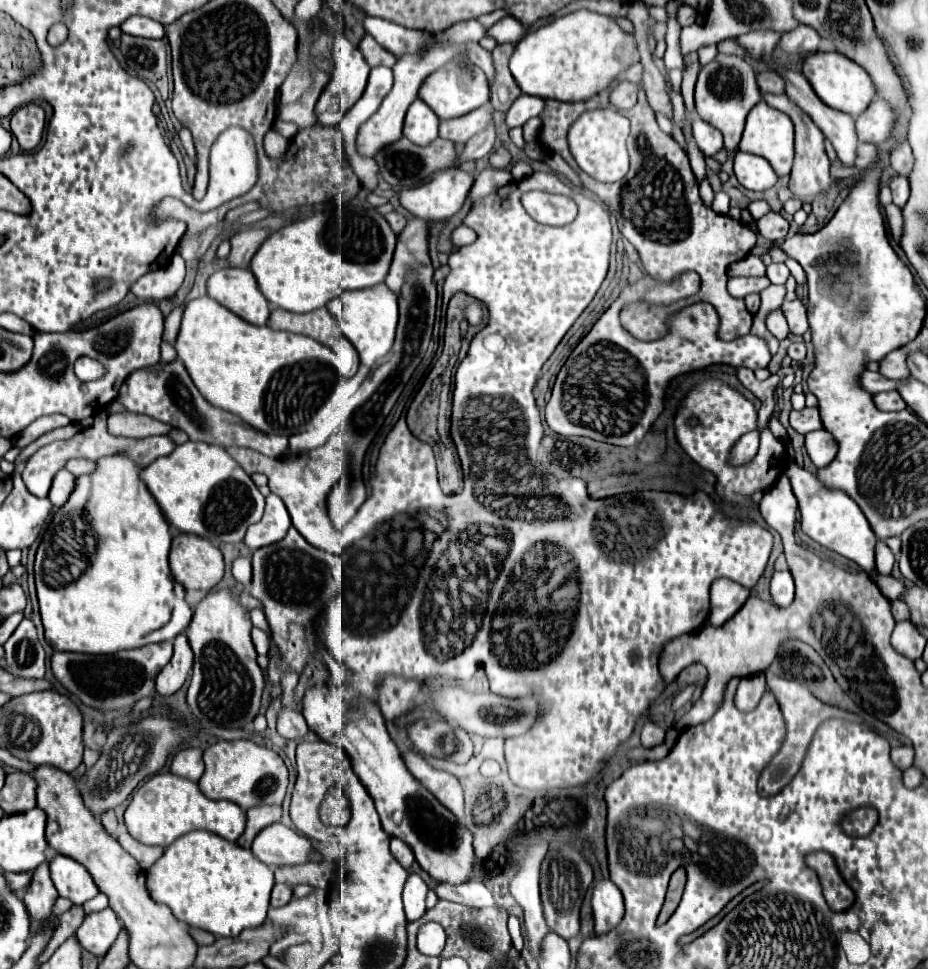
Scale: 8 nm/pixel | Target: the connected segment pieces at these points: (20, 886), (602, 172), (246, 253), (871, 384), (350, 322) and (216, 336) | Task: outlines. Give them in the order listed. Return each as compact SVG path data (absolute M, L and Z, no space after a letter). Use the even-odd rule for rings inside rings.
M4 873L4 877L6 877L6 881L8 881L8 885L10 885L12 891L22 893L30 885L32 873Z
M596 109L582 113L568 131L568 145L572 157L578 161L578 167L596 181L618 181L628 173L628 151L626 137L630 133L630 121L612 111L612 109Z
M246 229L238 235L234 235L230 239L232 245L232 253L228 253L226 263L228 267L242 267L246 269L250 265L250 259L254 257L254 253L258 251L258 247L262 245L262 241L268 237L268 229Z
M864 371L862 377L860 377L860 383L872 395L874 393L880 393L880 391L896 391L900 387L900 381L898 379L886 379L884 375L872 373L872 371Z
M374 285L374 287L358 289L358 291L344 291L338 298L330 301L327 308L334 316L342 333L356 347L360 361L364 365L372 367L376 359L384 357L390 351L394 343L396 323L398 323L398 297L386 285ZM337 304L341 305L342 310L337 311Z
M210 297L186 305L174 349L208 403L242 417L262 433L302 433L338 381L328 347L306 335L254 327Z

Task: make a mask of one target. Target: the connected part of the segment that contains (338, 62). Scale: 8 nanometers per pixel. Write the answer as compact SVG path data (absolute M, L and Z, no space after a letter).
M338 35L334 39L334 49L332 51L334 51L332 53L332 61L334 61L332 79L328 81L328 85L324 87L324 91L322 91L322 95L316 103L318 123L322 123L322 125L338 125L342 121L342 117L348 113L348 109L362 97L366 81L368 81L368 73L370 73L370 67L366 65L362 53L346 39L346 35Z

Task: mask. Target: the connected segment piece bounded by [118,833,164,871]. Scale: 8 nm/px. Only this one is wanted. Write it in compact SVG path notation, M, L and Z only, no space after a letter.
M120 833L118 835L118 843L138 861L138 865L146 871L152 867L152 863L158 861L158 857L164 853L162 847L150 847L150 845L144 845L140 841L136 841L134 837L130 837L130 833Z

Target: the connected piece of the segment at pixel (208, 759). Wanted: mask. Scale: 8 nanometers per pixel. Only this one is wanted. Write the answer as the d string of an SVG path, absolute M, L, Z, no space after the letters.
M218 741L204 749L206 771L198 781L208 799L234 801L242 809L256 805L280 805L288 785L288 769L282 757L254 741Z

